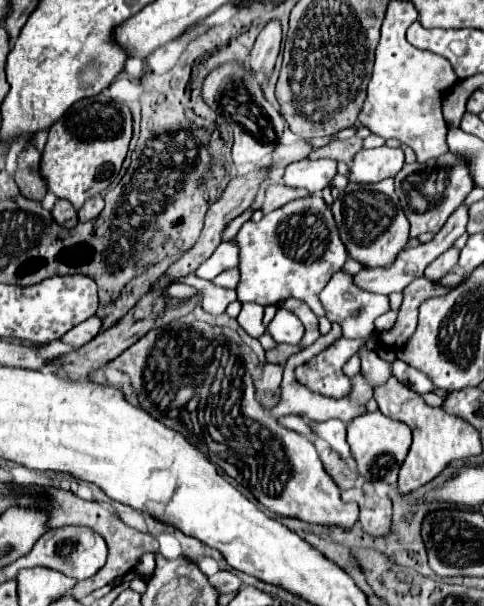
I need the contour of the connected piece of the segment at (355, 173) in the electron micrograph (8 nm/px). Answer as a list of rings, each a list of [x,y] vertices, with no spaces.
[[[372,148],[372,150],[360,150],[352,164],[350,164],[350,182],[362,182],[372,184],[380,182],[388,176],[396,176],[400,168],[404,166],[404,152],[400,148]]]

